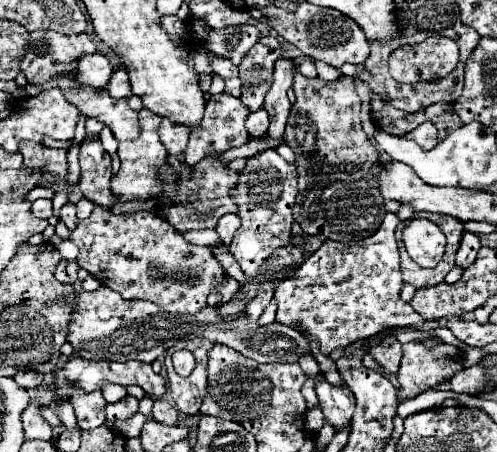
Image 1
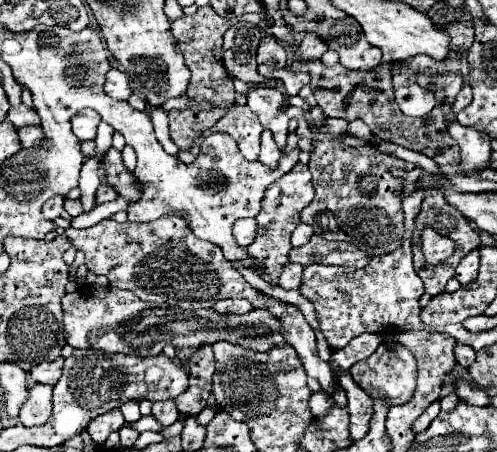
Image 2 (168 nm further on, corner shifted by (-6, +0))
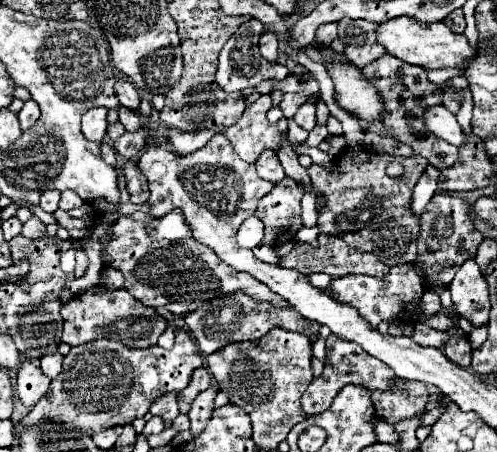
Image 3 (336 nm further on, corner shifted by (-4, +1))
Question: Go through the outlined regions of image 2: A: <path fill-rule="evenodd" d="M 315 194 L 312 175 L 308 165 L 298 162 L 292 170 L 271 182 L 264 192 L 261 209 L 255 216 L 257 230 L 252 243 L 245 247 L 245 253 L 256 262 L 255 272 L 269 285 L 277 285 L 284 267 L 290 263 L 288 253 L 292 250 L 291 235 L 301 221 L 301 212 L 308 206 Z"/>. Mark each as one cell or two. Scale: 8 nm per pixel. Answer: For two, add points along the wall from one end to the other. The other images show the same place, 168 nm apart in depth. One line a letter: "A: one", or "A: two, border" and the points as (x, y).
A: one

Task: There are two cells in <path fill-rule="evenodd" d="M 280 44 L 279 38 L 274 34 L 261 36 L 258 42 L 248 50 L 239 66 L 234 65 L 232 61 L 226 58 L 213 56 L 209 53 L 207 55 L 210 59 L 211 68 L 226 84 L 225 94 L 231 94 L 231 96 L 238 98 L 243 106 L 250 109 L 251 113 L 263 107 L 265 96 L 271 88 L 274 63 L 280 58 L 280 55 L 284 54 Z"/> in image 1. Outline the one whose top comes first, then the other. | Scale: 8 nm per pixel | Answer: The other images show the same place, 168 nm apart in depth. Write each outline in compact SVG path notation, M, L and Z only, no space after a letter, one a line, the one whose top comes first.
M274 34L261 36L239 65L243 83L239 100L251 113L263 107L265 96L271 88L274 63L284 54L280 44Z
M209 53L207 56L209 56L209 64L211 68L213 68L215 74L220 76L226 84L225 94L231 94L231 96L240 99L243 83L239 76L239 66L234 65L232 61L226 58L213 56Z

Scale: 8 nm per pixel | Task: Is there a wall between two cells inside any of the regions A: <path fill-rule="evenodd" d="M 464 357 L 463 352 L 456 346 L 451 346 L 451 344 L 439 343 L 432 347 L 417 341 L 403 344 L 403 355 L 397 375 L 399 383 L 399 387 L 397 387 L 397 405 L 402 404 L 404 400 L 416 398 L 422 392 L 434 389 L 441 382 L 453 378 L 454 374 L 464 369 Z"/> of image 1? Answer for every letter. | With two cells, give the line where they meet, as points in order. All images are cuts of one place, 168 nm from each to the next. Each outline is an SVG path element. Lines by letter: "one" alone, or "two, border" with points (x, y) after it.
A: one

